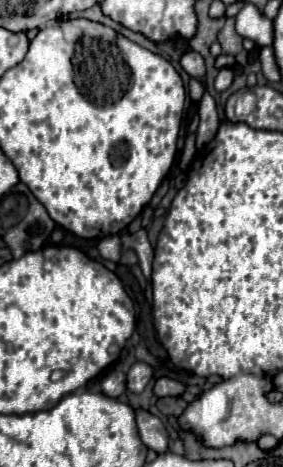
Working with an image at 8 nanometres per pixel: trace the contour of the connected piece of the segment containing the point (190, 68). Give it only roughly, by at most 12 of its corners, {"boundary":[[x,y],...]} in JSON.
{"boundary":[[183,53],[179,63],[203,83],[205,63],[199,53]]}

